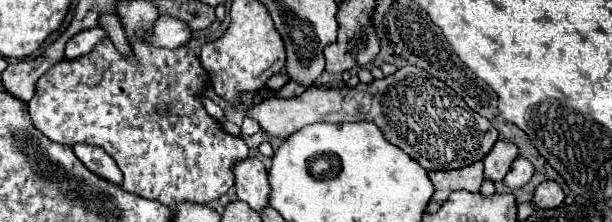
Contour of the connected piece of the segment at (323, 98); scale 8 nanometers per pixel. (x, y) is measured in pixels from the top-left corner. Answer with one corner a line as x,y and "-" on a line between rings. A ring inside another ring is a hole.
403,66
395,74
355,88
307,88
295,98
267,98
247,112
271,136
287,138
303,126
317,122
373,122
385,138
409,154
425,170
457,170
483,156
497,142
499,132
487,118
473,112
443,80
417,66

